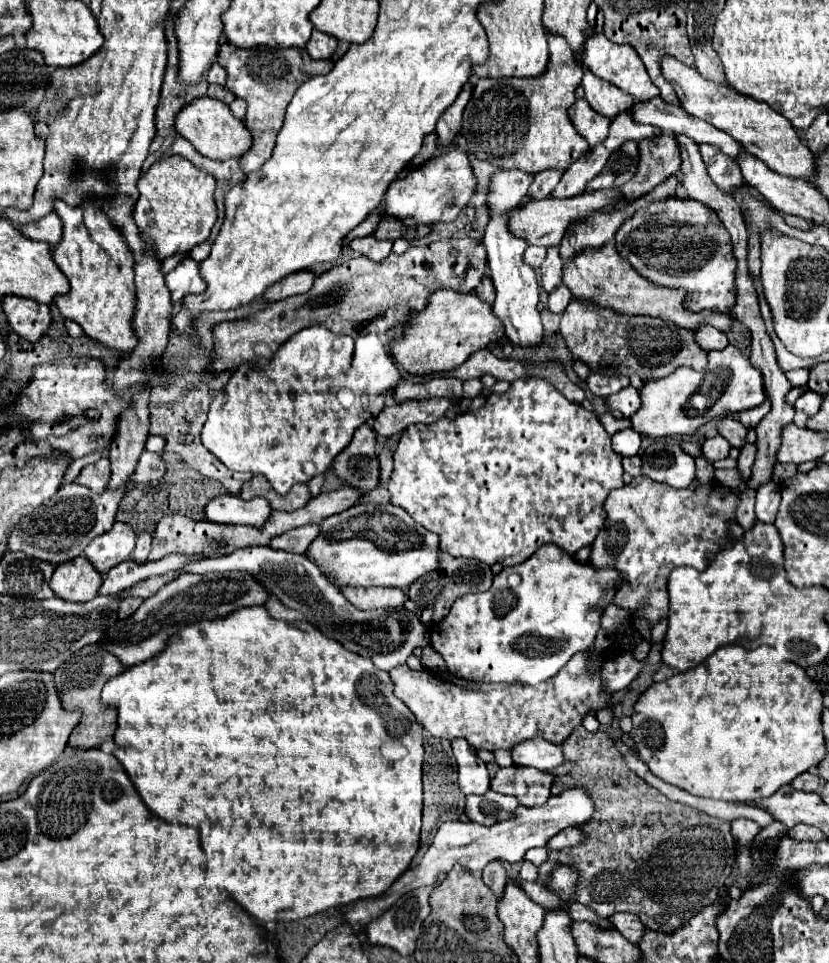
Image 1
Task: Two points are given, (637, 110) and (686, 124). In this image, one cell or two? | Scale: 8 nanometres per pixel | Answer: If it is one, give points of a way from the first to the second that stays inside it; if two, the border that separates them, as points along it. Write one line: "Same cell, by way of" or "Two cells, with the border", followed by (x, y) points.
Same cell, by way of (662, 120)

